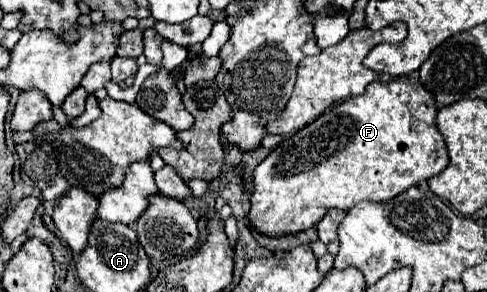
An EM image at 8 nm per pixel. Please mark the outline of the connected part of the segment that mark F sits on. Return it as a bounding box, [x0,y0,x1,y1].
[247,77,449,237]

